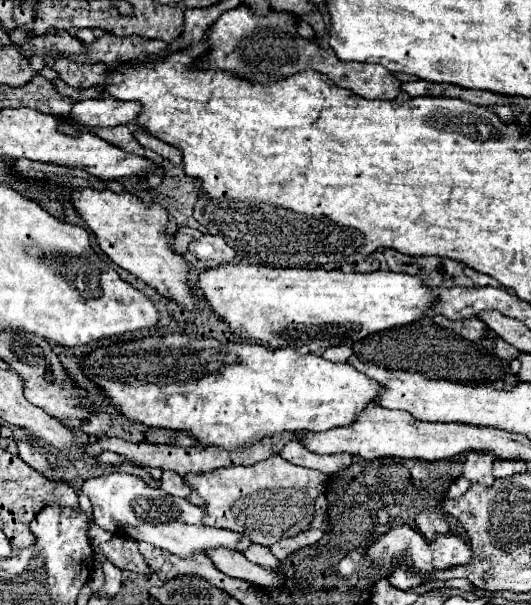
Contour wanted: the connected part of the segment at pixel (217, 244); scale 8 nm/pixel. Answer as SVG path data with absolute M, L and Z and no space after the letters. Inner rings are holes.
M204 234L200 240L192 242L188 250L206 264L226 264L236 258L236 250L230 248L226 240L212 234Z

